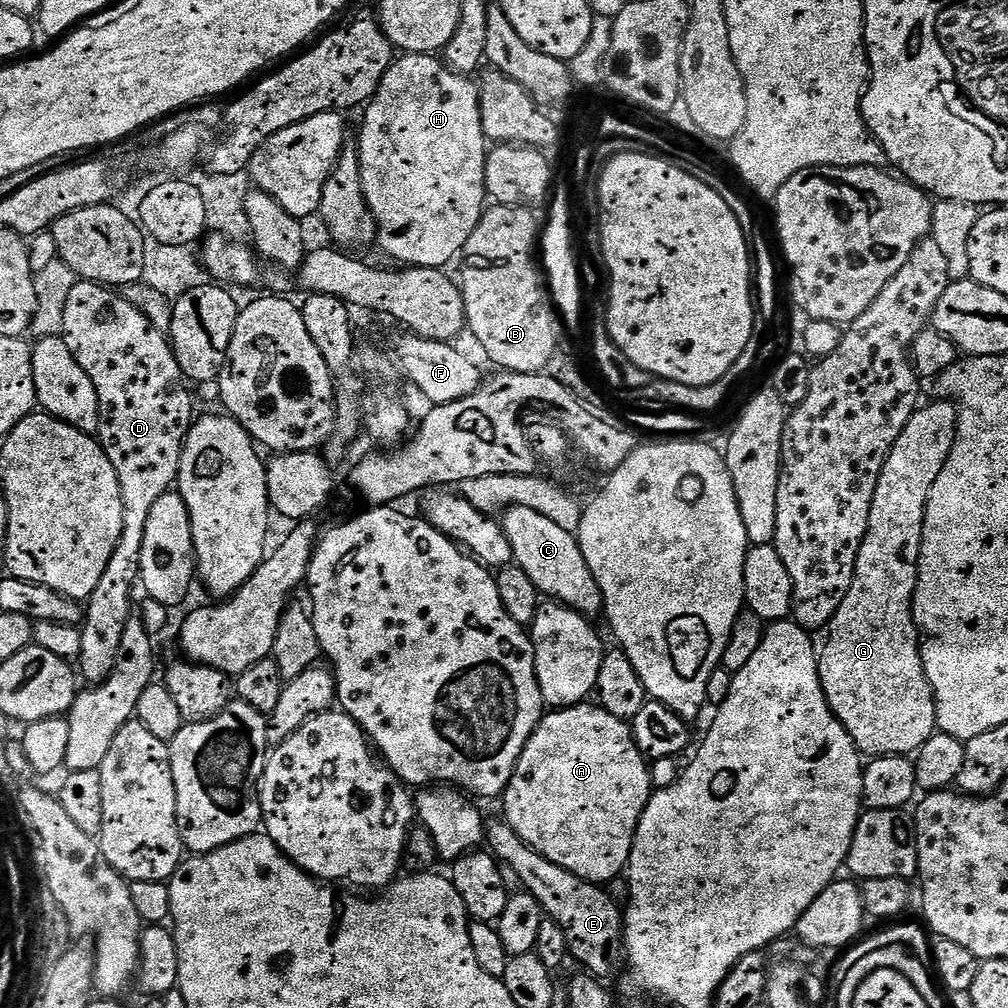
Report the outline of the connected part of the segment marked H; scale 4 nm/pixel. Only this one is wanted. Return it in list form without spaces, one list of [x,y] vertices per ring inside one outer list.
[[[404,54],[393,59],[391,66],[386,70],[382,82],[378,86],[376,95],[368,101],[364,112],[364,125],[360,128],[360,144],[358,155],[360,157],[360,173],[362,174],[362,190],[372,211],[372,218],[376,222],[375,239],[380,240],[380,248],[388,256],[400,260],[401,265],[413,268],[438,268],[443,269],[452,259],[463,253],[470,234],[478,226],[486,211],[486,189],[484,187],[484,161],[486,159],[486,141],[482,130],[480,117],[480,89],[472,84],[467,75],[454,72],[443,59],[432,54]]]

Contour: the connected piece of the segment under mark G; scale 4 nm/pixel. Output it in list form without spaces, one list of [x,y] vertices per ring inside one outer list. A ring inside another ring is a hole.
[[[936,398],[933,401],[933,404],[926,405],[927,403],[925,403],[923,406],[917,407],[916,412],[910,418],[910,422],[906,422],[902,434],[898,434],[898,438],[886,458],[884,469],[878,478],[878,486],[874,490],[874,502],[870,506],[868,529],[864,535],[862,546],[857,552],[856,569],[854,570],[852,585],[845,596],[845,600],[838,606],[837,612],[834,614],[832,620],[829,621],[826,627],[828,641],[825,642],[824,648],[822,644],[818,652],[820,681],[822,682],[822,690],[826,694],[826,702],[830,706],[833,714],[840,719],[840,725],[848,731],[850,738],[856,743],[856,751],[868,758],[875,758],[877,756],[911,757],[913,754],[919,752],[920,747],[938,731],[936,726],[936,699],[932,696],[932,687],[926,678],[926,670],[922,666],[920,642],[916,630],[916,623],[912,617],[912,599],[914,598],[916,579],[918,578],[918,570],[920,569],[920,547],[922,546],[922,534],[924,533],[926,502],[928,501],[928,495],[934,486],[934,482],[938,482],[938,474],[942,474],[942,466],[946,466],[946,458],[956,441],[958,408],[951,400]]]

